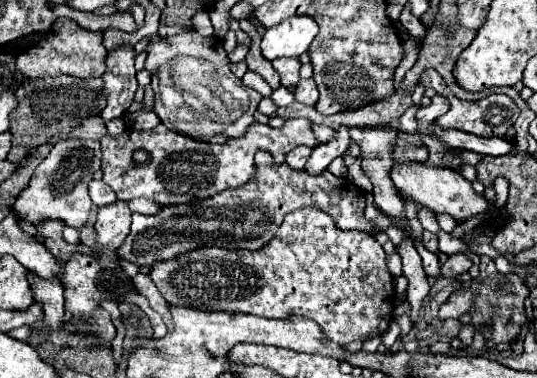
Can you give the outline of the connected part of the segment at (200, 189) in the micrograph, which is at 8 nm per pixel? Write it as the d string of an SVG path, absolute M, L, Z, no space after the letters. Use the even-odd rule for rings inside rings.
M302 117L288 119L280 129L262 123L252 123L244 137L228 139L228 143L222 145L196 141L182 133L170 131L164 125L158 125L148 131L126 129L118 137L104 135L100 139L104 183L110 185L116 197L124 201L146 197L154 199L158 205L178 205L190 203L194 199L206 199L224 189L234 189L248 183L256 171L254 153L260 149L270 151L274 155L274 163L282 165L286 161L288 151L292 151L294 147L316 147L318 141L314 139L310 125L312 123ZM140 149L148 153L148 161L144 163L134 161L134 153Z

